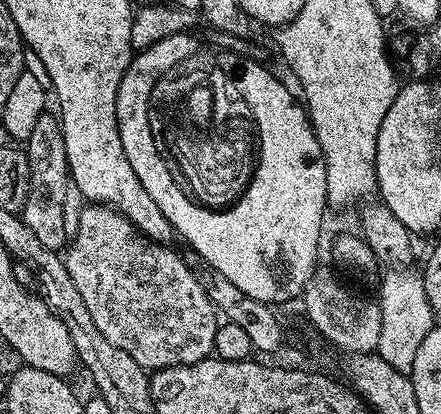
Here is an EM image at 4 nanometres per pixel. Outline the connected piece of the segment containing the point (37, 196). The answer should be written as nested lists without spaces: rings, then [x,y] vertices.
[[[46,111],[39,115],[29,140],[23,145],[31,163],[31,191],[27,191],[27,203],[19,216],[27,223],[27,227],[31,227],[31,232],[38,237],[39,243],[43,243],[43,247],[61,251],[67,245],[63,229],[63,198],[66,197],[71,178],[61,123],[51,113]]]

